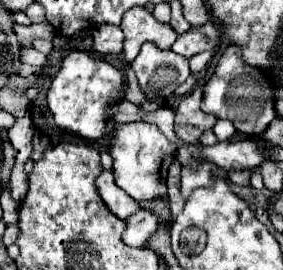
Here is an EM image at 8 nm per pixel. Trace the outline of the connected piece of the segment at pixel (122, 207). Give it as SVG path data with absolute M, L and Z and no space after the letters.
M103 170L103 174L99 176L99 194L103 196L103 202L107 204L107 208L123 220L141 210L141 204L115 184L113 170Z

